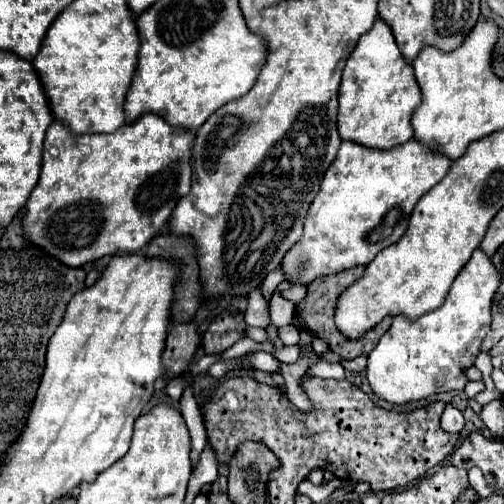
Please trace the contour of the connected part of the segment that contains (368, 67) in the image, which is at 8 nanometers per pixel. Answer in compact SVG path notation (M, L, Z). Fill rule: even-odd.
M377 17L371 31L361 35L349 55L339 87L339 137L365 147L391 149L413 137L411 117L421 105L421 89L411 63L401 55L391 27Z

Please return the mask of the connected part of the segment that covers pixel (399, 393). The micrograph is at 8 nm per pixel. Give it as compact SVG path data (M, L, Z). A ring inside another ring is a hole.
M475 249L439 309L429 311L415 321L409 321L403 315L393 319L389 331L369 353L367 381L371 389L381 399L399 405L425 399L433 393L463 389L467 385L463 369L471 367L481 351L481 341L491 325L491 301L497 287L497 269L493 269L491 259L485 257L481 249Z

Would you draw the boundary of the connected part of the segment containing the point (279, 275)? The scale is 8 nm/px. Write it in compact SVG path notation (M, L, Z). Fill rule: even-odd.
M277 267L275 271L271 271L267 277L265 277L265 281L263 281L263 295L265 295L265 299L271 299L271 295L273 295L273 291L277 289L277 285L281 283L285 279L285 273L283 273L283 269L281 267Z

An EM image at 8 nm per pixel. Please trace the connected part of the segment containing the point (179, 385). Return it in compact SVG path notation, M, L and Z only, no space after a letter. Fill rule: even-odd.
M183 377L171 379L171 381L165 385L165 393L167 393L171 399L175 399L175 401L181 397L181 391L183 391Z

